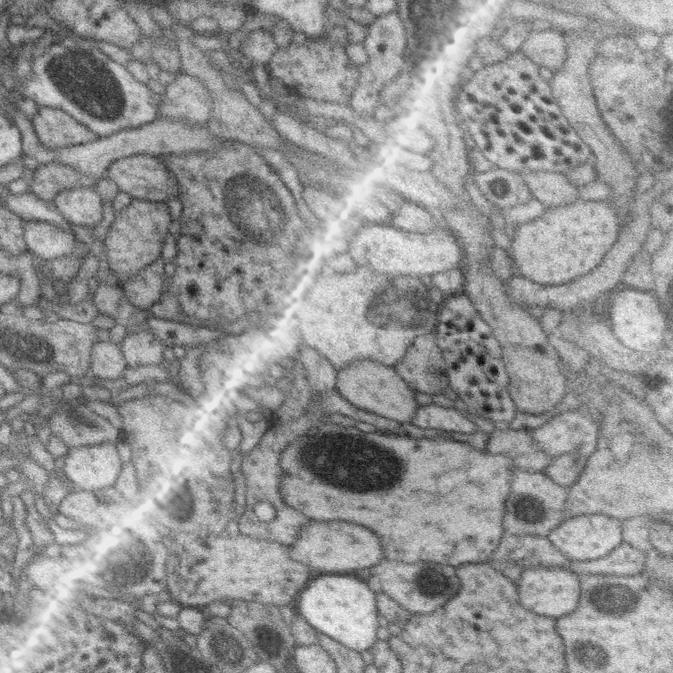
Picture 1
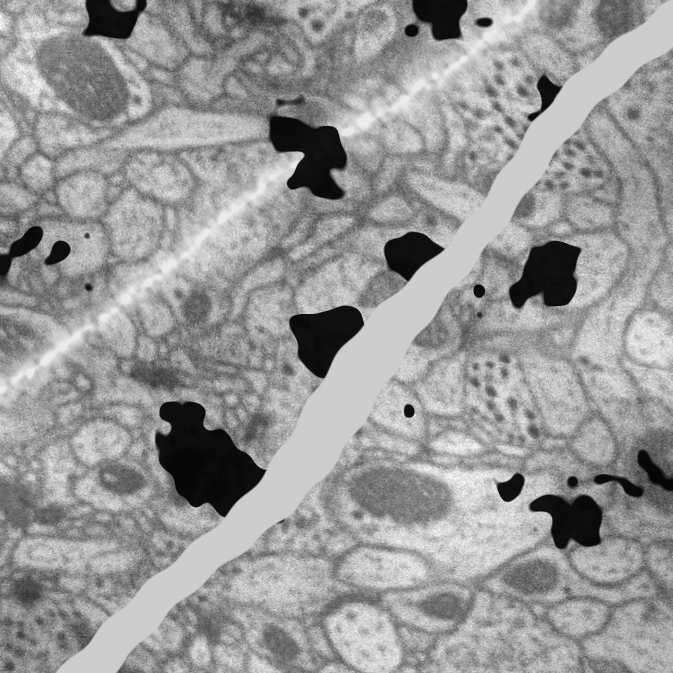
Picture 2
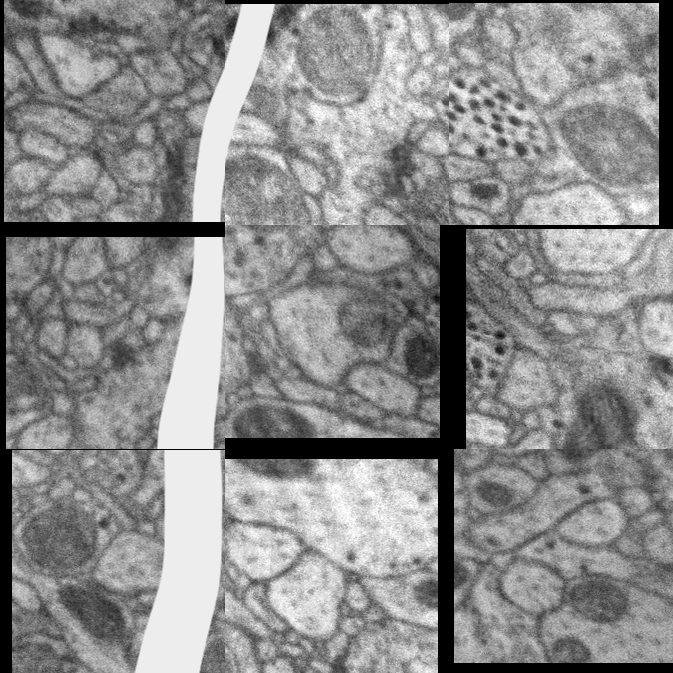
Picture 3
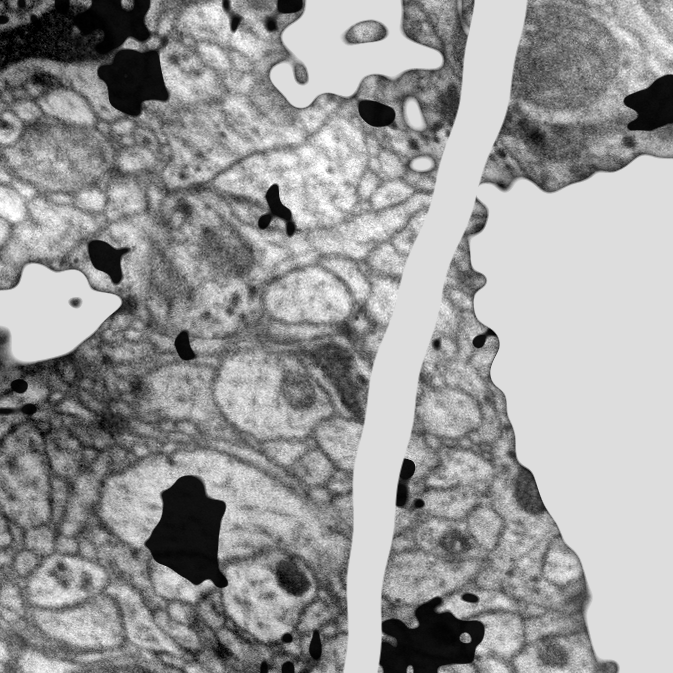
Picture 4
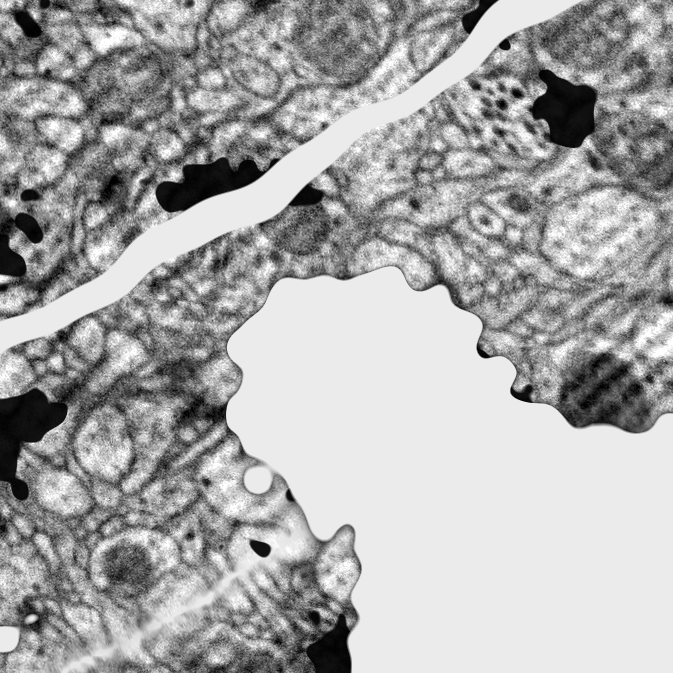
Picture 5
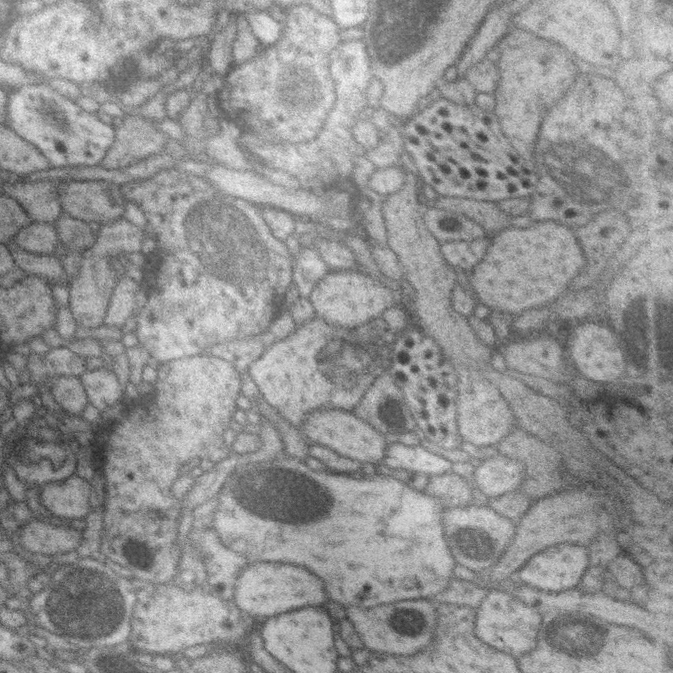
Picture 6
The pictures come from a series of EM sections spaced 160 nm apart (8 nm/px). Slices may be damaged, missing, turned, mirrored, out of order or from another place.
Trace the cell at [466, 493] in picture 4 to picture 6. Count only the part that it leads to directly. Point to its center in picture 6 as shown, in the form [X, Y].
[496, 475]

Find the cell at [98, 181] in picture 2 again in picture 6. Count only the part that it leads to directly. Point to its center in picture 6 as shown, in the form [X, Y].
[40, 239]

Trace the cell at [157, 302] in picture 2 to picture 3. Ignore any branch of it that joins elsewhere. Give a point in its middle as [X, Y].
[85, 343]

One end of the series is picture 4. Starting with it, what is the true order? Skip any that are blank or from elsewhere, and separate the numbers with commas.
4, 5, 3, 6, 1, 2

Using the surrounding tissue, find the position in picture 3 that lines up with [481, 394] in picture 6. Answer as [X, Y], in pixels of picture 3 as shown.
[540, 365]

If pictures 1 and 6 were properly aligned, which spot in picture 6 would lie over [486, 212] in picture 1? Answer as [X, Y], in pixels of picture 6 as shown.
[441, 249]

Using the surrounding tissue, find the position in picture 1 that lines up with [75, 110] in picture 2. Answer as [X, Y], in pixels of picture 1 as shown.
[78, 117]

